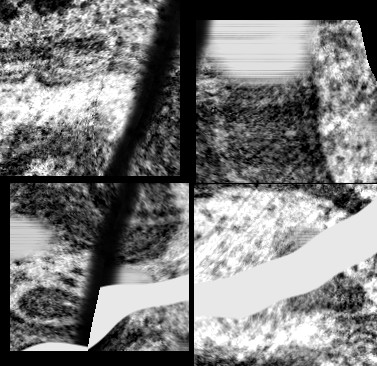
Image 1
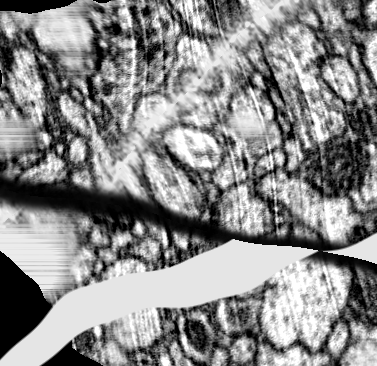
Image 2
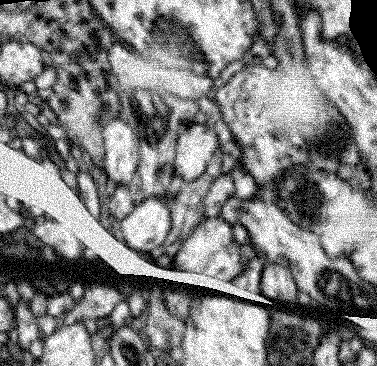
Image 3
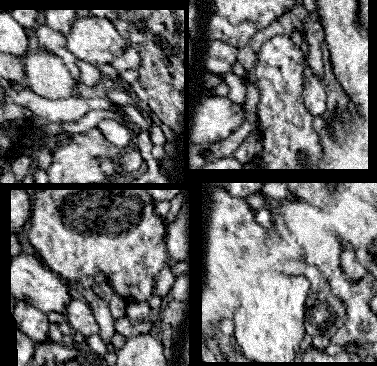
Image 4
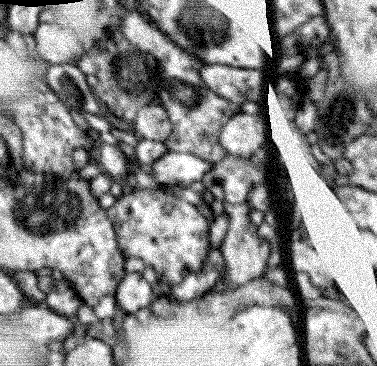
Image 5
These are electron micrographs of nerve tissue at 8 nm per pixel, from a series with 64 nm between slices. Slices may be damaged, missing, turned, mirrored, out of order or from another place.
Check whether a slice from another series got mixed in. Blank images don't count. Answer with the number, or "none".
1

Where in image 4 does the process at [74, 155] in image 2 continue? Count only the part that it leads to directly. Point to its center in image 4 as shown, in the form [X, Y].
[131, 160]

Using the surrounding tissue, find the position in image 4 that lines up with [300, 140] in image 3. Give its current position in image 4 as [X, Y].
[309, 131]

